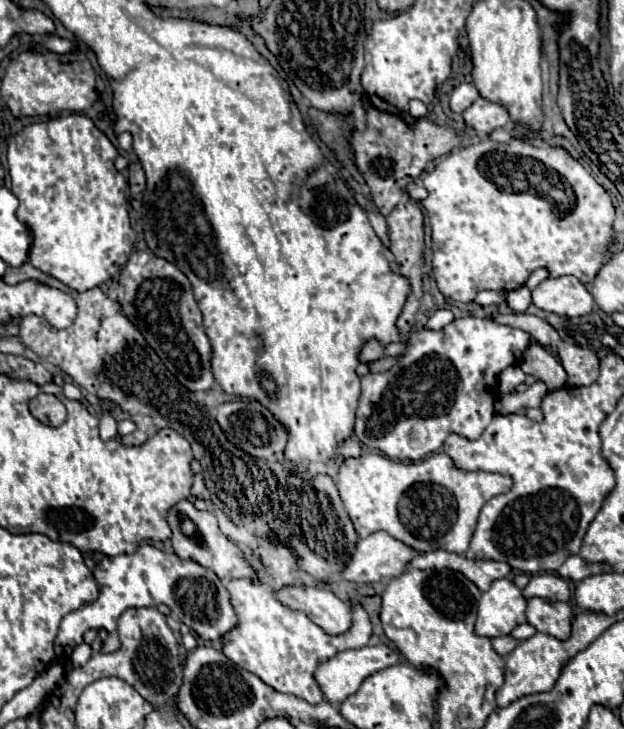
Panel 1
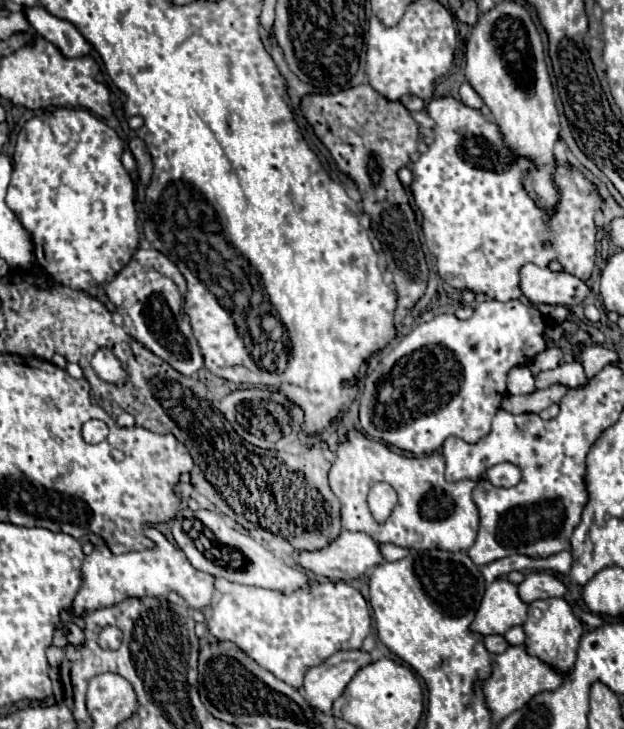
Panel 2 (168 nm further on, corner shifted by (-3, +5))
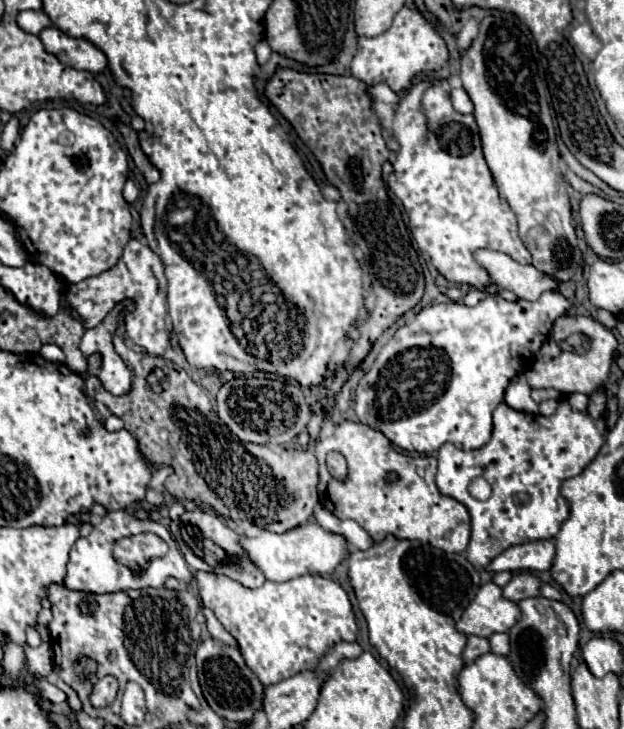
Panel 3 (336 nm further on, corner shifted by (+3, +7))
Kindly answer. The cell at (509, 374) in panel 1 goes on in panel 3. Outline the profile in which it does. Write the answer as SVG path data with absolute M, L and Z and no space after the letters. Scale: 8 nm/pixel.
M524 374L516 376L512 380L512 384L508 386L506 404L514 410L520 410L520 412L532 412L532 414L538 412L538 404L530 398L530 386L528 386Z

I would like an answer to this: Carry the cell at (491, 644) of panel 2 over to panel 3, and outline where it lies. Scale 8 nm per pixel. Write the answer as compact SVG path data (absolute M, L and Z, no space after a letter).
M468 636L468 642L466 642L466 648L462 652L462 660L464 664L472 664L472 660L476 660L478 656L490 652L490 644L486 638L480 638L480 636Z

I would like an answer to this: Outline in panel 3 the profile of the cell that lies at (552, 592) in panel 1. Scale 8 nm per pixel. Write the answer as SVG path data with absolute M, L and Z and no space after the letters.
M520 572L520 574L514 574L512 580L502 588L502 596L504 596L506 600L520 602L520 600L524 600L524 598L538 596L540 584L542 584L542 582L540 582L534 574Z

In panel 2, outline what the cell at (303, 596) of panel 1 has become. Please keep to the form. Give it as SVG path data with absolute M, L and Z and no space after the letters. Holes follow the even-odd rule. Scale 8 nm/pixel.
M180 510L180 514L178 514L176 520L172 522L172 534L174 534L176 544L178 544L178 546L182 548L182 552L188 556L190 564L192 564L194 568L202 570L202 572L208 572L208 574L216 576L216 578L226 578L226 580L230 580L230 582L238 582L238 584L260 586L260 588L266 588L266 590L278 590L278 592L282 592L282 594L292 594L294 590L298 590L298 588L308 588L310 584L316 582L316 580L310 578L306 572L300 572L300 570L296 570L296 568L286 566L286 564L284 564L282 560L278 560L272 552L268 552L266 548L262 548L260 544L256 544L250 536L244 536L244 534L236 532L236 530L230 528L226 522L218 522L218 514L216 514L216 512L210 512L210 510L198 510L198 512L186 512L186 514L184 514L184 512ZM182 518L196 518L196 520L200 520L206 528L210 528L210 530L214 532L214 536L218 538L220 544L240 550L242 556L244 556L244 568L240 568L240 570L224 568L224 566L218 566L218 564L214 564L212 560L208 560L208 558L206 558L206 556L194 546L194 540L182 530L182 526L180 526L180 524L182 524Z

